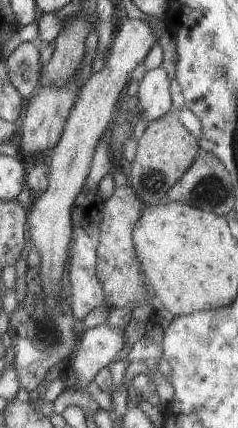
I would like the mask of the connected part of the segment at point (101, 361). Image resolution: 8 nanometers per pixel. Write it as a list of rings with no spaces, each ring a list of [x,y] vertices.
[[[100,325],[80,334],[80,342],[71,357],[71,370],[77,378],[73,389],[86,386],[95,380],[96,375],[106,368],[124,346],[124,332]]]

